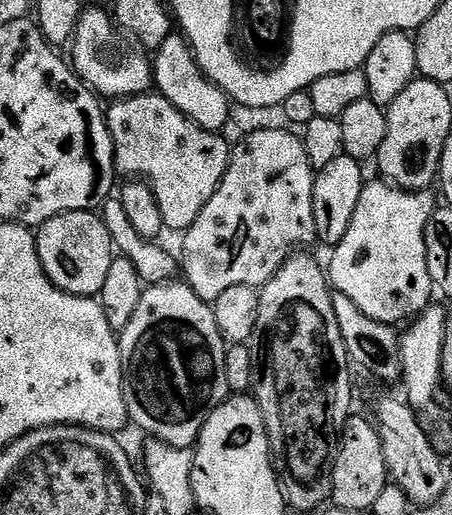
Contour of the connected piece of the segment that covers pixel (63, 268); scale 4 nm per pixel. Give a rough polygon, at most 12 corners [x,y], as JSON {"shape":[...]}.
{"shape":[[95,211],[39,225],[38,258],[60,289],[99,297],[114,259]]}

